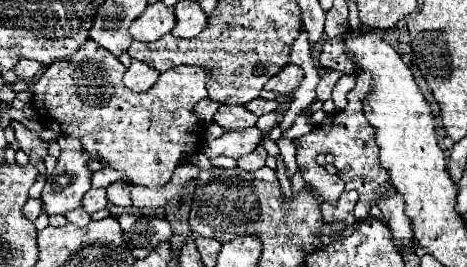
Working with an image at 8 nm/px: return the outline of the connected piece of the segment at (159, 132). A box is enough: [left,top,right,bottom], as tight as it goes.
[32,39,206,187]

